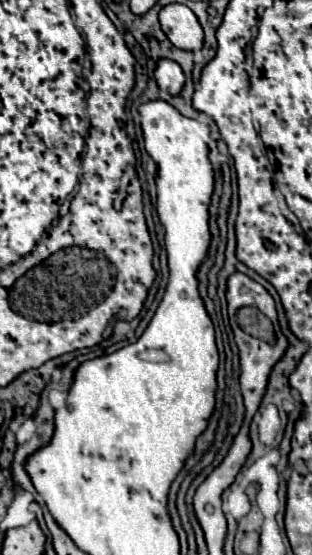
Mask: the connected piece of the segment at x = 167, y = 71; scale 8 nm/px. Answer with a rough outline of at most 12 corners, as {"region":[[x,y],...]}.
{"region":[[158,60],[154,78],[162,92],[176,96],[184,72],[174,60]]}

